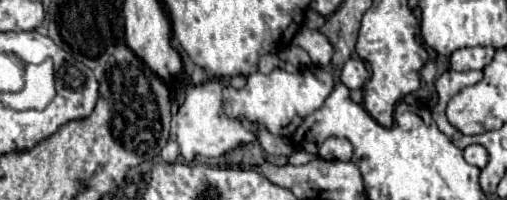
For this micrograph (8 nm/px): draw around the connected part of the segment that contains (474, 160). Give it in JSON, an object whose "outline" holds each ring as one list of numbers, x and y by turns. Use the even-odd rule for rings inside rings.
{"outline":[[471,144,463,150,463,156,469,164,477,166,477,168,485,168,485,162,489,160,489,156,485,154,485,148,481,144]]}

